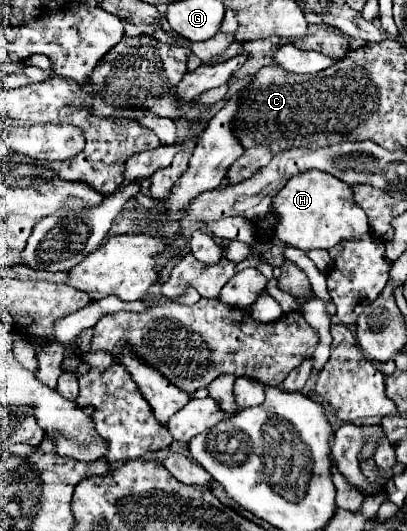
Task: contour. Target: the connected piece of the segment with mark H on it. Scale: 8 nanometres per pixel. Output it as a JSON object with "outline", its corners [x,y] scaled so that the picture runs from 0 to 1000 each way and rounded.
{"outline":[[[779,318],[715,333],[715,341],[676,367],[671,390],[686,405],[686,439],[676,439],[666,469],[646,476],[666,503],[690,503],[695,492],[705,492],[695,480],[700,465],[725,465],[740,473],[813,469],[843,450],[872,450],[872,443],[907,435],[897,397],[867,379],[867,352]]]}

